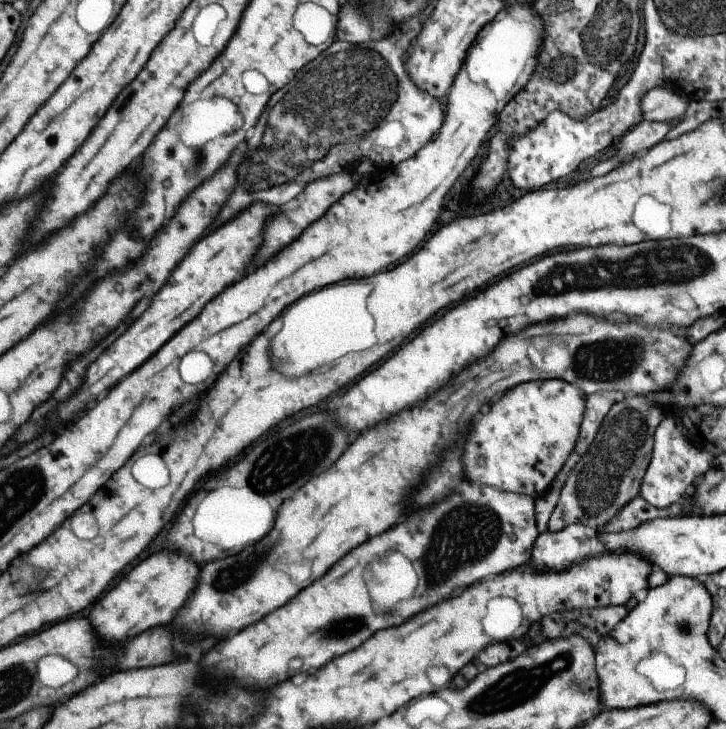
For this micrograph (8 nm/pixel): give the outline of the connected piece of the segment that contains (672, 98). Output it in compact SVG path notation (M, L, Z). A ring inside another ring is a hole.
M666 87L651 88L640 99L642 121L666 122L681 118L688 102Z

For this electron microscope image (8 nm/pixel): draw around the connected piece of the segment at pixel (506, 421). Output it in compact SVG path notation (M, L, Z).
M563 380L517 384L479 416L465 442L465 479L481 486L539 498L573 451L584 412L584 396Z

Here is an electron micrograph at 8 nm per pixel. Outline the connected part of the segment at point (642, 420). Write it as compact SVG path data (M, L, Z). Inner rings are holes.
M649 396L620 397L599 424L585 454L567 474L547 528L559 532L575 522L595 529L603 527L629 500L643 494L642 483L650 462L654 431L663 418L662 408Z

